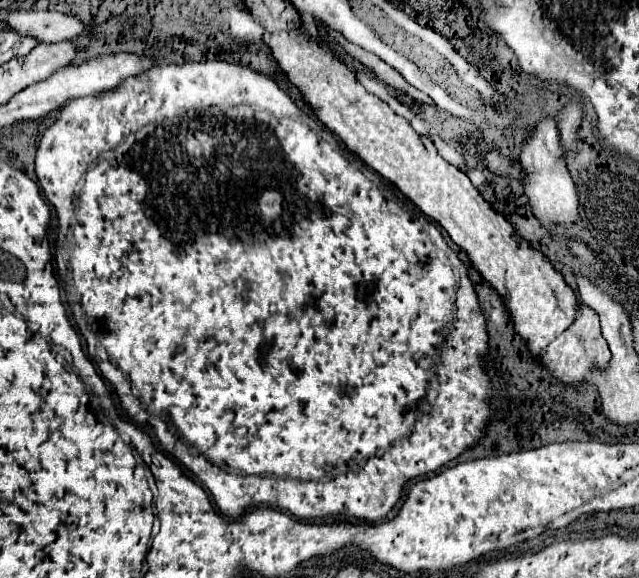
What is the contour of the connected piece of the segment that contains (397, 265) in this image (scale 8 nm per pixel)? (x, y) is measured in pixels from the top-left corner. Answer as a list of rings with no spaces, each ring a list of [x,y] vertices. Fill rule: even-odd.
[[[201,61],[201,63],[153,67],[153,69],[149,69],[149,73],[141,73],[141,77],[125,79],[117,89],[113,89],[113,93],[103,93],[101,97],[73,99],[67,107],[63,107],[63,111],[61,111],[59,119],[55,121],[55,125],[49,127],[41,137],[41,143],[39,143],[39,149],[37,149],[37,159],[35,159],[35,173],[37,173],[37,179],[39,179],[41,187],[43,187],[43,193],[45,193],[47,201],[55,207],[57,217],[61,219],[61,243],[59,243],[57,257],[61,257],[61,253],[63,253],[65,235],[67,235],[69,225],[71,225],[73,215],[75,215],[75,229],[73,229],[75,247],[71,249],[71,255],[73,255],[71,257],[71,273],[73,273],[73,285],[75,285],[77,293],[81,295],[83,311],[87,315],[87,323],[89,323],[91,331],[95,333],[95,337],[91,341],[86,341],[88,357],[92,357],[92,361],[97,365],[97,368],[101,369],[103,377],[117,389],[117,395],[119,395],[121,405],[127,411],[127,415],[129,413],[147,413],[149,411],[155,417],[157,429],[153,429],[153,431],[155,431],[157,439],[161,441],[161,449],[165,453],[177,457],[177,461],[181,465],[185,465],[201,481],[201,485],[213,495],[213,499],[215,499],[215,503],[217,503],[217,507],[221,509],[223,515],[239,517],[249,507],[269,505],[269,507],[275,507],[275,509],[281,509],[281,511],[289,511],[291,515],[295,515],[299,519],[321,519],[321,517],[339,517],[339,515],[343,515],[343,517],[349,517],[349,519],[355,517],[355,519],[363,519],[363,521],[379,521],[379,519],[385,519],[387,513],[393,509],[393,505],[401,499],[403,485],[409,479],[421,477],[421,475],[425,475],[429,471],[435,471],[441,465],[449,463],[459,453],[473,447],[479,441],[481,433],[485,431],[485,423],[487,423],[487,419],[491,415],[489,405],[485,403],[489,399],[489,395],[491,395],[491,385],[489,385],[489,377],[483,371],[483,357],[487,353],[487,331],[485,331],[485,317],[483,317],[479,305],[477,305],[477,295],[468,276],[468,268],[445,242],[441,231],[435,225],[431,225],[433,223],[429,217],[425,217],[415,205],[411,205],[397,189],[393,191],[393,195],[391,193],[387,195],[385,185],[375,185],[371,179],[367,179],[367,177],[371,177],[371,169],[365,167],[357,157],[349,155],[347,149],[343,145],[339,145],[339,141],[335,141],[329,133],[325,133],[323,123],[319,123],[317,119],[313,119],[309,115],[305,115],[293,103],[293,99],[285,91],[281,91],[277,87],[277,83],[273,79],[269,79],[269,77],[257,73],[257,71],[251,71],[249,67],[227,63],[227,61]],[[81,177],[85,177],[83,179],[83,199],[81,199],[81,189],[75,193],[75,187],[77,187]],[[449,325],[451,325],[451,329],[447,329],[445,339],[443,339],[443,331]],[[435,365],[437,365],[437,381],[439,381],[437,399],[435,399],[435,403],[429,405],[429,413],[425,413],[427,403],[433,401],[433,395],[435,395],[435,391],[431,387],[433,379],[435,379]],[[421,413],[425,413],[425,415],[417,421],[417,417]],[[413,415],[415,415],[417,423],[405,423]]]

